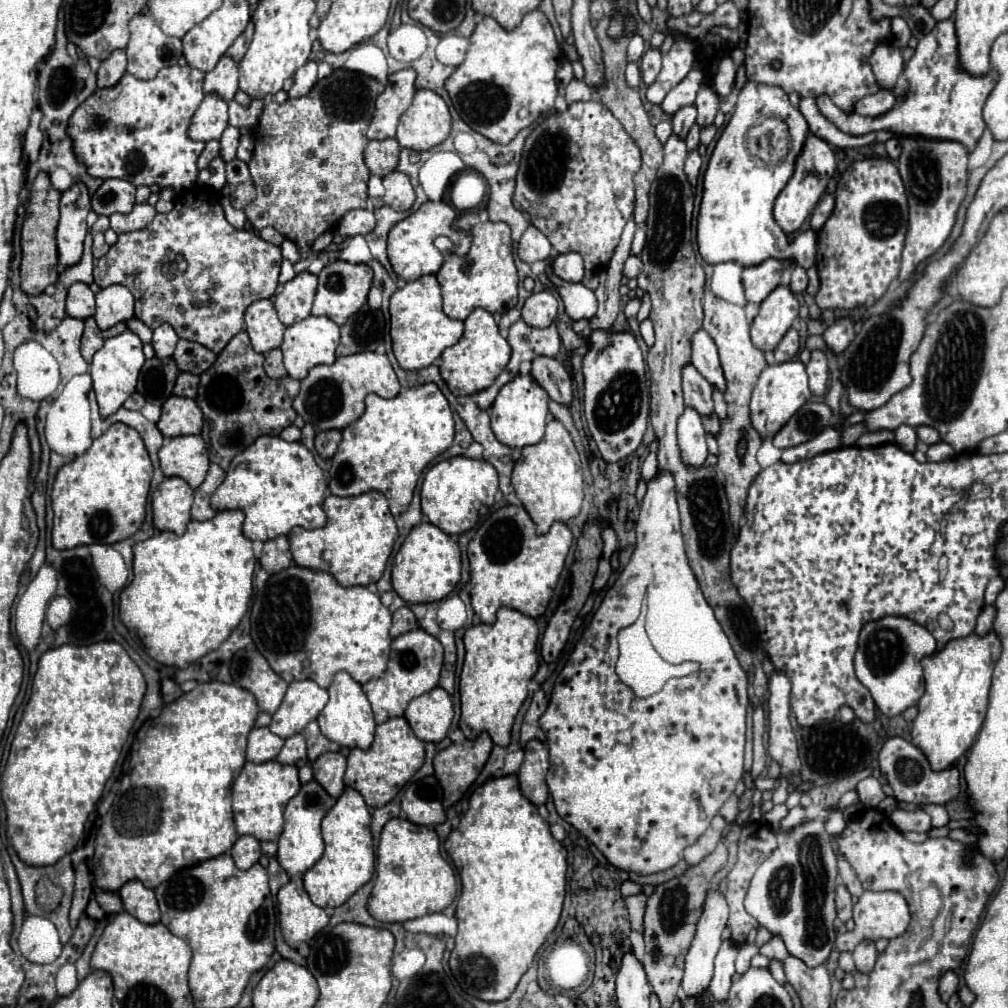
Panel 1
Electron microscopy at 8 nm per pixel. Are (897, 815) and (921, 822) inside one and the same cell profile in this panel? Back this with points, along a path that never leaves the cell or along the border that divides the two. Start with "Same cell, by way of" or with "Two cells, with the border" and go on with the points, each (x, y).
Same cell, by way of (924, 819)

